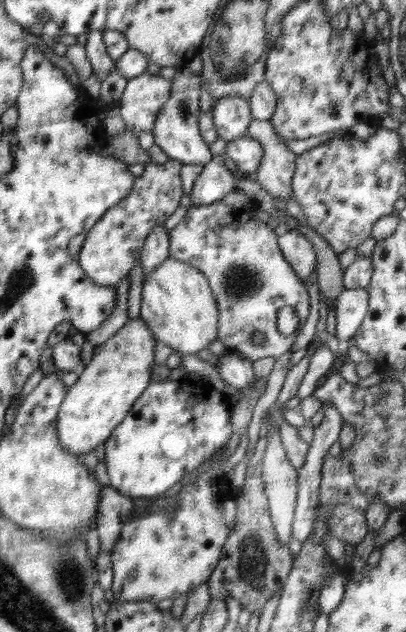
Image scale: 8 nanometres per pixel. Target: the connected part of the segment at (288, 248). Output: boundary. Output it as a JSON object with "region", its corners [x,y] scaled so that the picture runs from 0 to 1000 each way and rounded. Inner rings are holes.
{"region":[[[709,364],[685,375],[685,386],[736,443],[754,445],[778,429],[778,397],[768,384],[734,366]]]}

